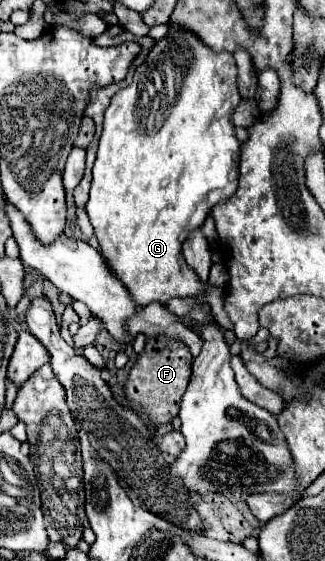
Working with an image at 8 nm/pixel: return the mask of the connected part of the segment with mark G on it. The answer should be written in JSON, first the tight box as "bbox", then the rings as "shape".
{"bbox":[87,30,241,331],"shape":[[[169,30],[169,40],[159,40],[143,66],[137,68],[131,86],[119,90],[103,122],[93,182],[87,202],[89,220],[105,264],[127,286],[133,304],[143,308],[151,302],[167,304],[173,296],[191,296],[205,291],[216,322],[233,331],[224,311],[223,290],[199,282],[183,260],[181,244],[193,228],[199,228],[207,212],[237,190],[239,142],[233,132],[231,114],[241,96],[237,90],[237,64],[229,52],[213,52],[197,36],[185,30]]]}

